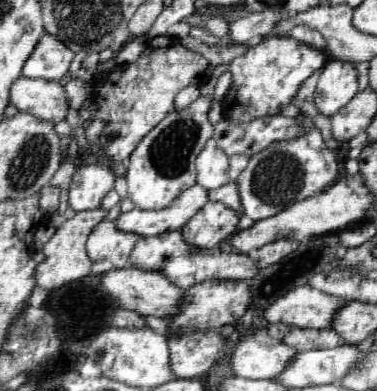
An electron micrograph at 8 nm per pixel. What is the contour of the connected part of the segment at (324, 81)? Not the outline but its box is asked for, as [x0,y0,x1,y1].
[312,60,358,117]

